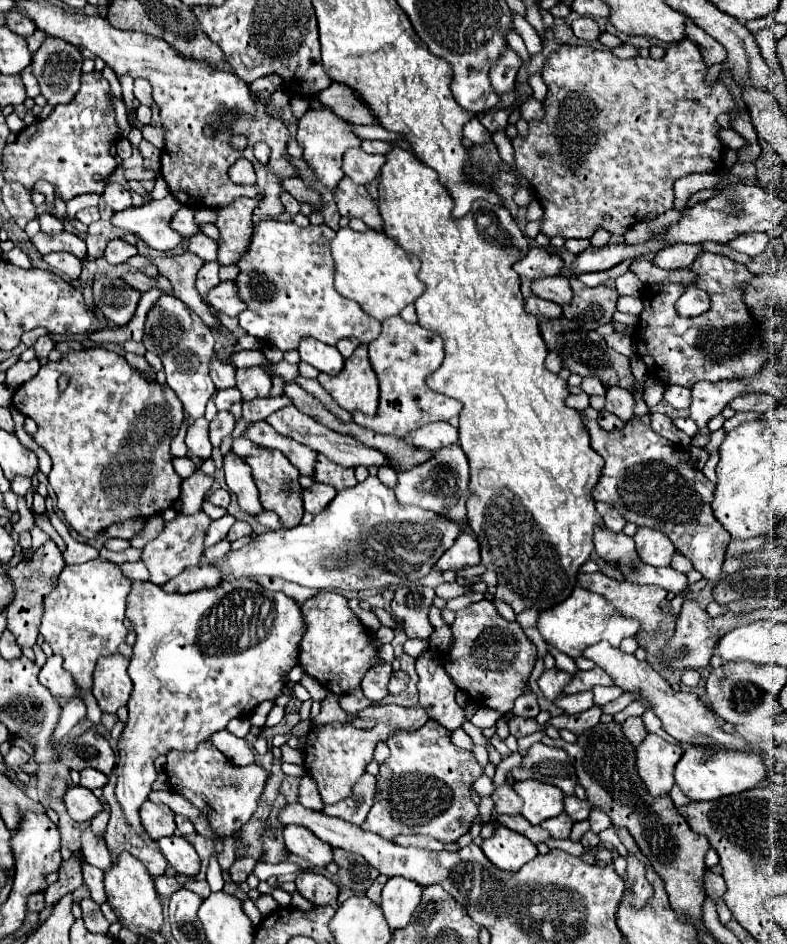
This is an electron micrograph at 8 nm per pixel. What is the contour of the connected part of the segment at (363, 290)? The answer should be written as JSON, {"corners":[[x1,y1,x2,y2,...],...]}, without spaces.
{"corners":[[343,227,335,235,331,251,335,259,335,289,343,297,357,301,361,309,377,321,399,315,405,305,415,303,425,291,425,285,417,279,419,259,381,231,367,229,365,233,359,233,351,227]]}

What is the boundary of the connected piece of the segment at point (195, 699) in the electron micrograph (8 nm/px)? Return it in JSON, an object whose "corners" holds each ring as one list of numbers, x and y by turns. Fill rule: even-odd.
{"corners":[[227,575,225,581,221,581,217,587,211,589,203,589,203,591,193,591,187,595,179,595,179,593,165,593,159,585,153,585,149,581,135,581,133,589,129,593,129,615,127,619,133,623,135,631,137,631,137,641,133,643,133,657,129,663,129,677,133,681,133,693,131,699,127,703,129,709,129,717,127,717,127,725,119,737,119,761,117,761,117,799,125,811,125,817,129,821,129,825,135,831,143,833,141,821,139,821,139,807,147,801,147,795,151,793,151,783,157,779,155,775,155,759,159,755,165,755,173,749,177,751,191,751,197,747,197,743,207,741,213,733,225,729,225,725,233,719,233,717,251,717,253,709,261,703,261,701,273,701,275,697,281,695,281,689,285,687,283,677,297,665,297,655,299,655,299,641,305,635,305,623,299,611,299,605,295,599,287,597,281,591,269,591,265,587,261,587,257,581,251,579,237,579,233,575]]}

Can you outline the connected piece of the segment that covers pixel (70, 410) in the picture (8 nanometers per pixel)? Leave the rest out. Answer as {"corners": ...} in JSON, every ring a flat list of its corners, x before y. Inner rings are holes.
{"corners":[[91,347,91,349,81,349,81,351,69,351,67,355,63,355,63,359,59,363,45,363,41,365,39,373,29,379,27,383,23,383,15,395,13,395,13,407,23,413,25,417,31,417,35,423,37,423,37,433,33,433,33,441,39,443,53,459,53,469,49,473,49,483,57,495,57,507,63,511,65,515,65,521,71,529,75,529,81,537,85,539,97,539,99,535,105,533,105,529,113,523,125,523,129,519,147,519,151,515,157,515,157,513,163,513,165,509,173,507,173,503,179,499,179,491,181,491,181,483,183,479,175,473,173,469,173,463,171,463,171,451,169,451,169,445,171,445,171,439,179,433,179,427,183,423,183,405,181,401,177,399,175,391,169,387,169,385,159,385,159,383,149,383,145,381,121,355,113,353,113,351,107,351,103,347],[61,375,67,375,69,377,69,387,59,393,57,389,57,379]]}

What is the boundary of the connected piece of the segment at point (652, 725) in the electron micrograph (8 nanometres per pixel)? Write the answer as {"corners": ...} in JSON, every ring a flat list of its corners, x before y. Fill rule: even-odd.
{"corners":[[645,711,641,718,643,719,645,728,648,732,661,736,673,745,682,746,682,744,678,743,673,737,663,730,661,721,653,711]]}

